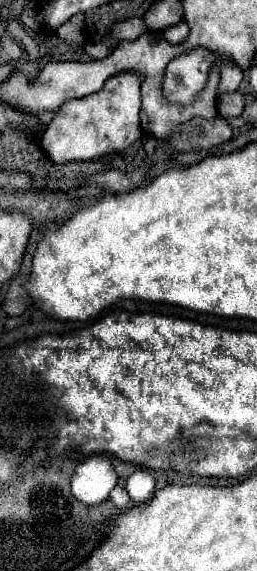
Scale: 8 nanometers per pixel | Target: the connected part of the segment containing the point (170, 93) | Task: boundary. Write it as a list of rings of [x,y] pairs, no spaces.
[[[192,49],[192,53],[184,53],[184,57],[170,61],[168,69],[164,71],[164,97],[170,103],[190,105],[196,93],[204,89],[212,61],[216,61],[216,55],[208,53],[208,49]]]

